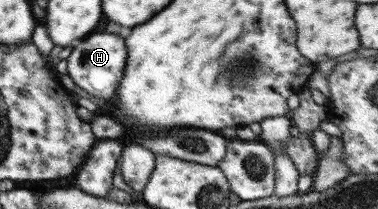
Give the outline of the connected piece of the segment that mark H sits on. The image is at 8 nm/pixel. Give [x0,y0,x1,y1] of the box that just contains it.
[64,32,126,99]

